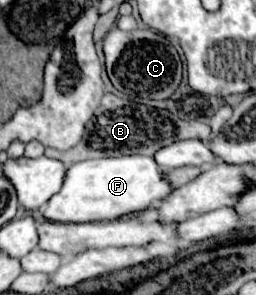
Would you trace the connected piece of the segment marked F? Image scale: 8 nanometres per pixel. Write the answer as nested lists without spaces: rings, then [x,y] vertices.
[[[119,156],[97,158],[71,164],[65,172],[63,186],[53,194],[41,214],[53,222],[97,222],[115,220],[129,212],[151,208],[171,192],[169,182],[163,178],[157,162],[151,156]]]

